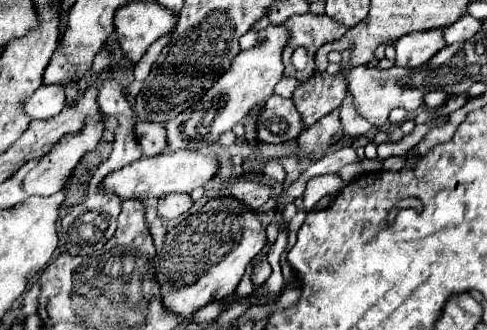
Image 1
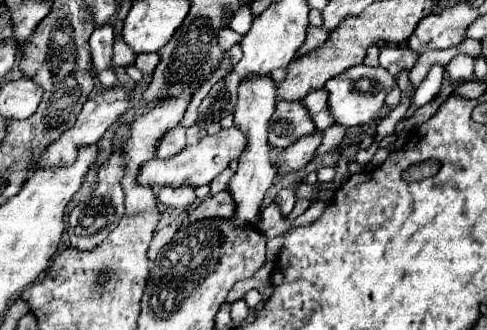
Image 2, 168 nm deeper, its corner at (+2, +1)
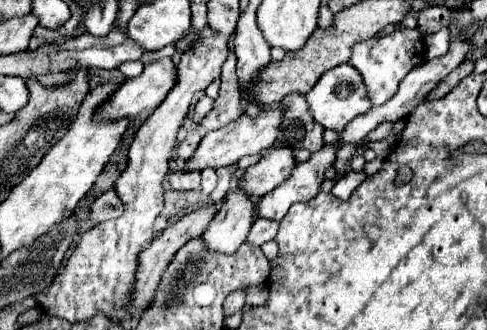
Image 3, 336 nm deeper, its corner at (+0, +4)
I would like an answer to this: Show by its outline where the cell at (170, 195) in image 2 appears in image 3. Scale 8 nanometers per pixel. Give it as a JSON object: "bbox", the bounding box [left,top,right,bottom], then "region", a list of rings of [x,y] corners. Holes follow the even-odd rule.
{"bbox":[170,172,200,190],"region":[[[172,172],[170,184],[176,190],[198,190],[200,188],[200,172]]]}

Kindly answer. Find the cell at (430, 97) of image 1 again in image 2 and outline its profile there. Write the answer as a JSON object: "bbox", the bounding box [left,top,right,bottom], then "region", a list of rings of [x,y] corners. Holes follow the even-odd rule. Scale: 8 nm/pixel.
{"bbox":[414,65,444,107],"region":[[[434,65],[428,73],[428,77],[418,85],[416,93],[414,93],[414,107],[422,107],[426,103],[430,103],[442,89],[444,83],[444,67]]]}

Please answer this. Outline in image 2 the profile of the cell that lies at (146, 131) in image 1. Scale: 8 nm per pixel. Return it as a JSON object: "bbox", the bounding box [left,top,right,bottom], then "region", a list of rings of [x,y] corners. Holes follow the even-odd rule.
{"bbox":[156,125,186,159],"region":[[[176,125],[172,131],[168,131],[168,135],[164,135],[164,139],[160,139],[156,147],[156,157],[168,159],[180,153],[184,147],[186,147],[186,129],[182,125]]]}

